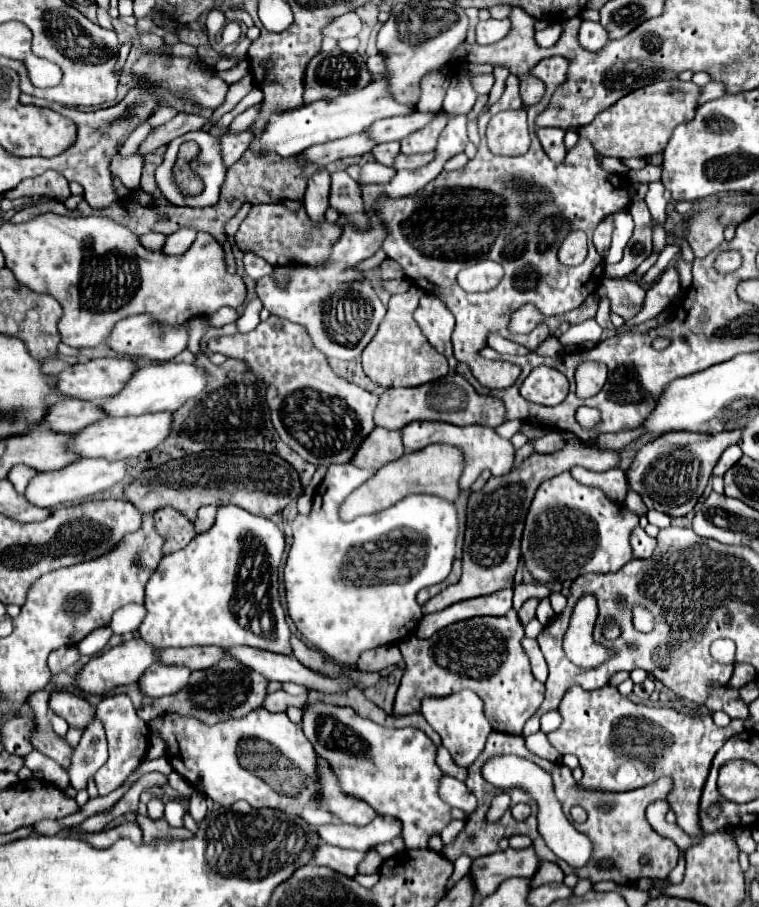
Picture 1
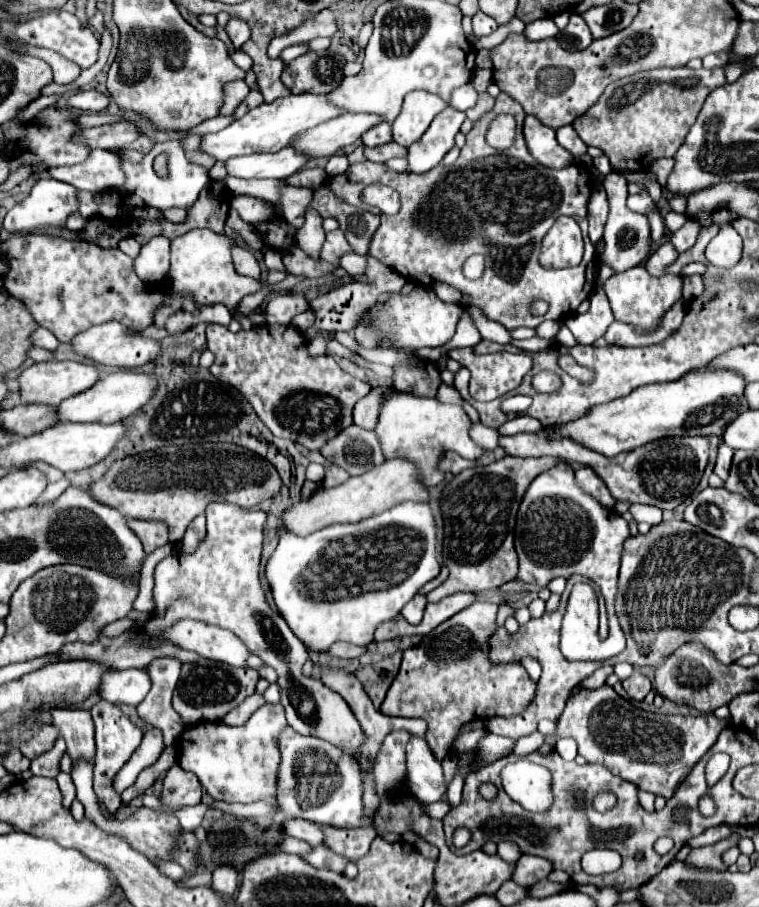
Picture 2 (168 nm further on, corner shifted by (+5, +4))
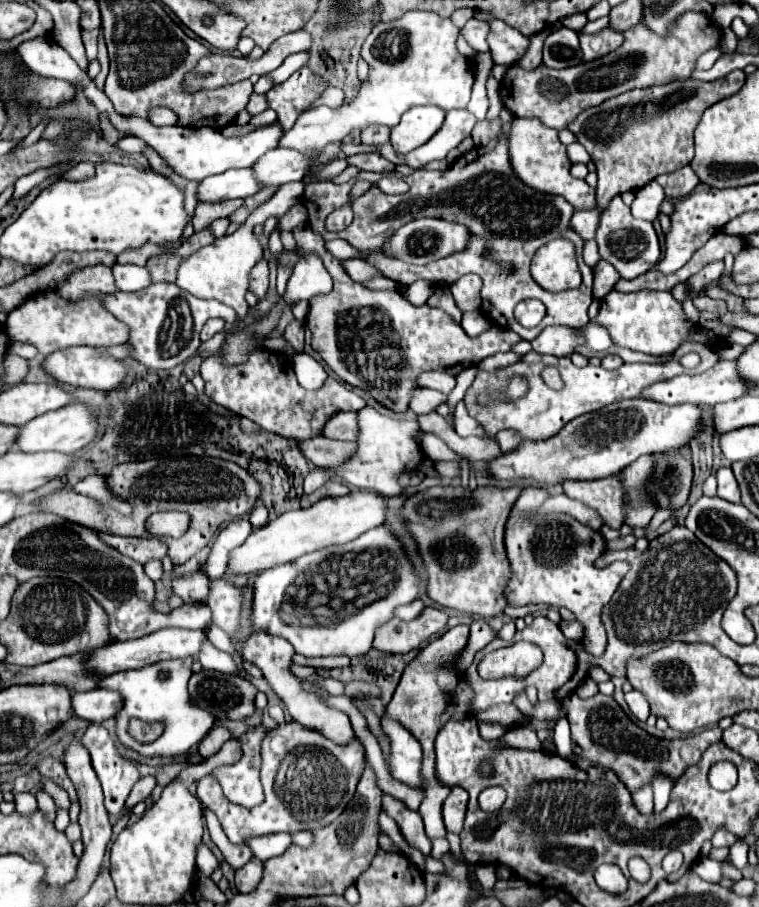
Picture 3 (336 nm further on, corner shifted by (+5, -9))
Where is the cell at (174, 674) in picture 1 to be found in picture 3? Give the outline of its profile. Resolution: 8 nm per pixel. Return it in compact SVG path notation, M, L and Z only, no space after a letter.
M94 688L90 692L72 692L72 712L88 722L104 722L118 714L122 708L122 696L114 690Z

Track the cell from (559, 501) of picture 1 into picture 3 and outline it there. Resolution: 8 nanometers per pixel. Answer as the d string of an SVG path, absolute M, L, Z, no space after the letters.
M524 488L510 512L504 540L506 554L512 566L512 578L506 586L506 598L514 606L540 602L548 606L566 606L570 612L578 612L578 620L582 622L584 630L586 650L593 656L600 657L608 643L606 630L600 620L602 608L610 602L624 572L596 568L596 560L606 552L606 540L600 532L574 520L572 516L536 516L548 496L550 494L544 488Z

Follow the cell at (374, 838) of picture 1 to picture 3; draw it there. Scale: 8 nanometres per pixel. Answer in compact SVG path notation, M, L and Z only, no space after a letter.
M278 832L278 834L266 834L260 838L252 838L246 842L254 856L258 856L260 860L268 860L274 856L280 856L282 852L286 852L286 848L292 846L292 836L288 832Z

